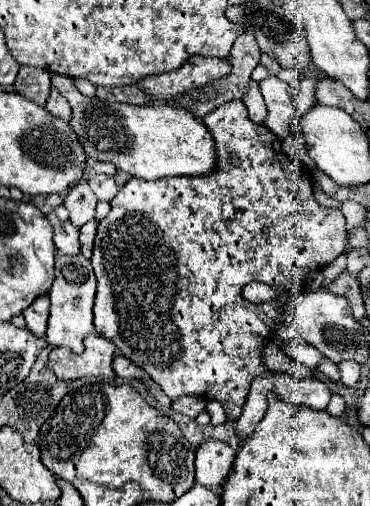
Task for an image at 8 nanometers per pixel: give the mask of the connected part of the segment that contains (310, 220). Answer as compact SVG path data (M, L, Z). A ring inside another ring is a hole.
M232 100L232 102L216 108L214 112L204 116L202 122L206 124L206 128L212 132L212 136L216 140L218 162L216 162L216 170L212 174L208 174L208 176L160 178L160 180L152 180L152 182L142 180L142 178L130 178L114 196L112 210L108 212L108 216L98 222L98 234L94 240L94 254L92 254L92 266L94 266L96 280L98 280L96 302L94 302L94 328L96 328L96 334L114 342L122 356L126 356L128 360L138 364L142 370L146 370L150 374L150 378L162 388L162 392L168 398L178 400L184 394L206 396L206 398L218 400L224 406L228 420L238 420L238 416L242 414L242 406L248 398L248 388L250 388L252 380L256 376L262 376L264 372L270 372L264 366L262 346L264 346L264 340L272 338L276 324L280 324L280 308L284 302L290 300L288 292L292 292L292 298L298 294L304 294L308 274L322 270L326 264L330 264L336 256L340 256L344 252L346 222L344 222L344 216L340 210L324 208L316 202L316 198L312 194L312 174L306 170L300 170L296 166L296 162L282 150L282 142L276 134L272 134L262 124L254 124L248 118L248 110L246 110L242 100ZM230 156L236 156L238 162L236 164L228 162ZM250 282L268 284L268 286L280 290L280 294L283 294L286 300L278 299L262 304L250 304L242 296L242 288Z

